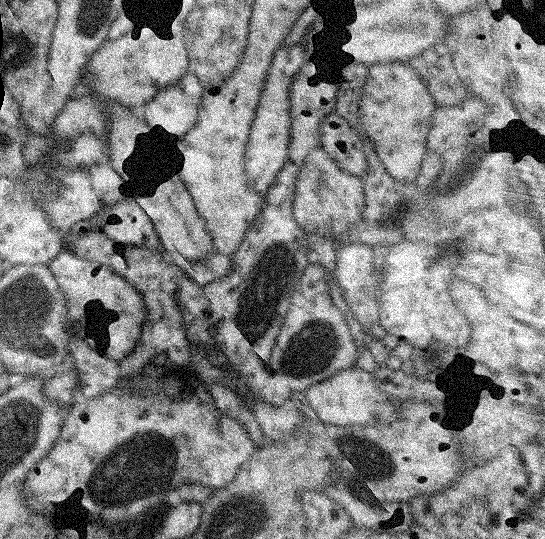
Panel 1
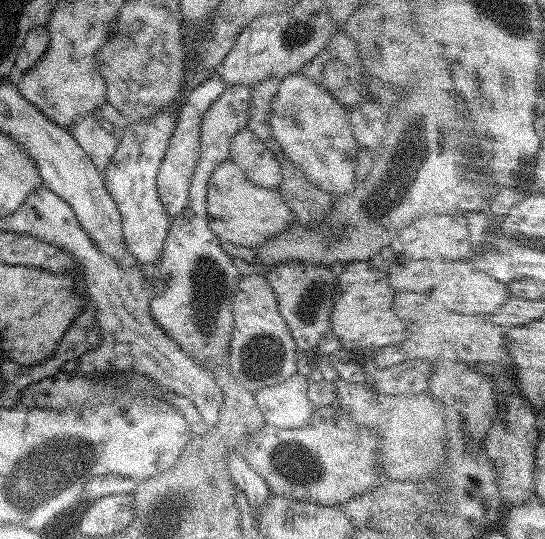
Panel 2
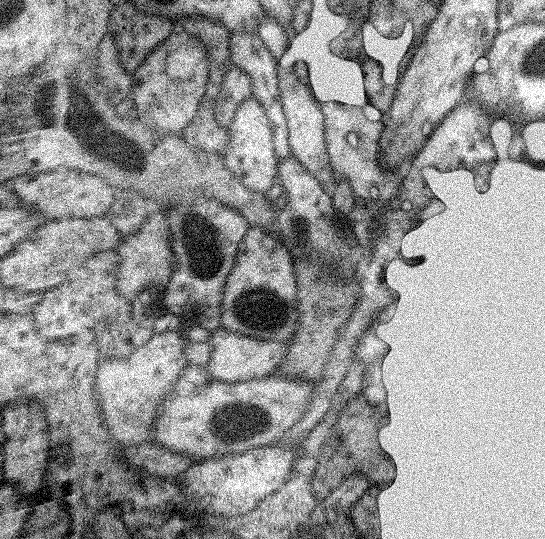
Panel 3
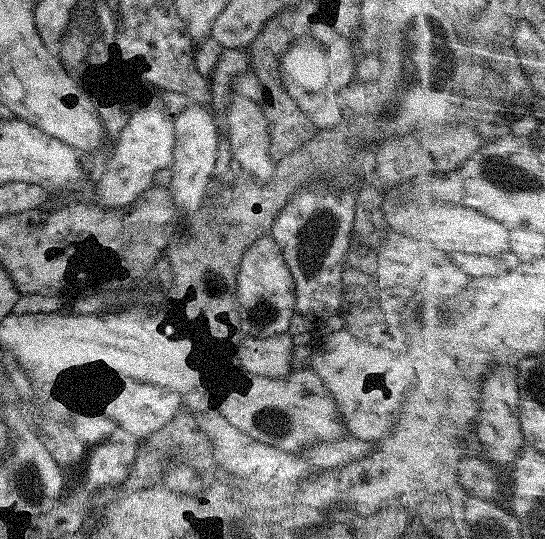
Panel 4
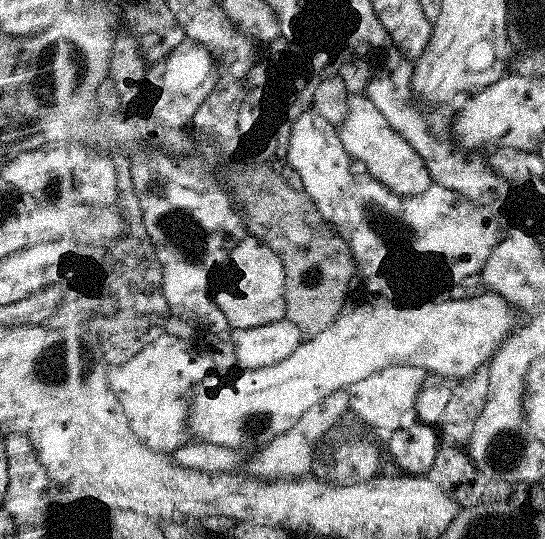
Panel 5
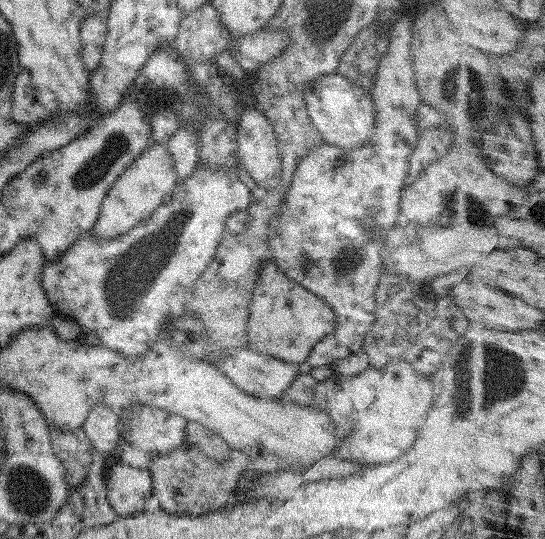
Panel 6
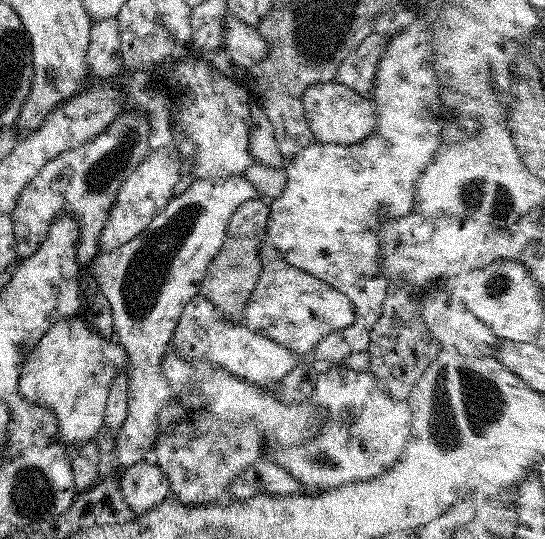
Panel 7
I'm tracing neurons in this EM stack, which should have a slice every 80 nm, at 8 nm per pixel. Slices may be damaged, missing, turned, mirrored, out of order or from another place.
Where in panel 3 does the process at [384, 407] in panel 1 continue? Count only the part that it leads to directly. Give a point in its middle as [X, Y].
[237, 360]

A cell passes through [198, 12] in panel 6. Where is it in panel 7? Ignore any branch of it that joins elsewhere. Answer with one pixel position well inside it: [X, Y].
[208, 23]

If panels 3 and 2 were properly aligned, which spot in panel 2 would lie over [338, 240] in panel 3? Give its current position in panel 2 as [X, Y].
[176, 295]

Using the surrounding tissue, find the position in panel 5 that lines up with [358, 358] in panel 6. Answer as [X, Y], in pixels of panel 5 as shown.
[175, 329]

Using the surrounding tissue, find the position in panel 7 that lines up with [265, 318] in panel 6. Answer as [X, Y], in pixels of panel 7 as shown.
[269, 302]

